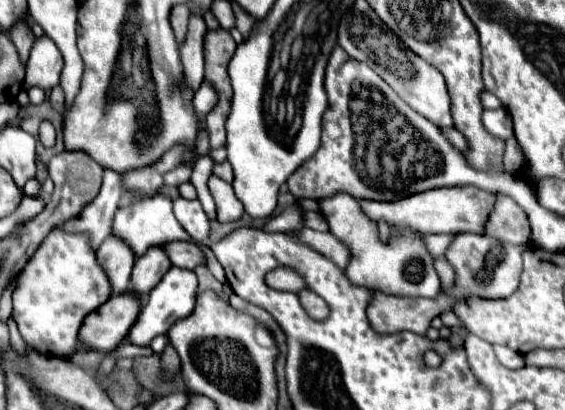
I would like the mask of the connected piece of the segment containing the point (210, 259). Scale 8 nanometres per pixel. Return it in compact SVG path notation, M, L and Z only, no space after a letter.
M197 243L201 249L203 249L207 257L207 267L211 271L212 275L222 284L226 282L226 275L222 265L217 261L214 253L207 247Z

